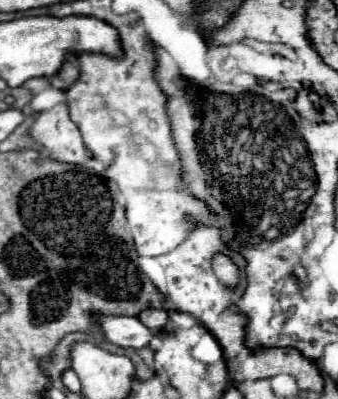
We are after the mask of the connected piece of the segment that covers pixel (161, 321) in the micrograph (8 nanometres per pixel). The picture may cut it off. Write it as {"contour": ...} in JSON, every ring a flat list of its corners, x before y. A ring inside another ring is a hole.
{"contour":[[145,309,139,313,143,325,147,325,153,333,159,333,169,323,169,313,165,309]]}

